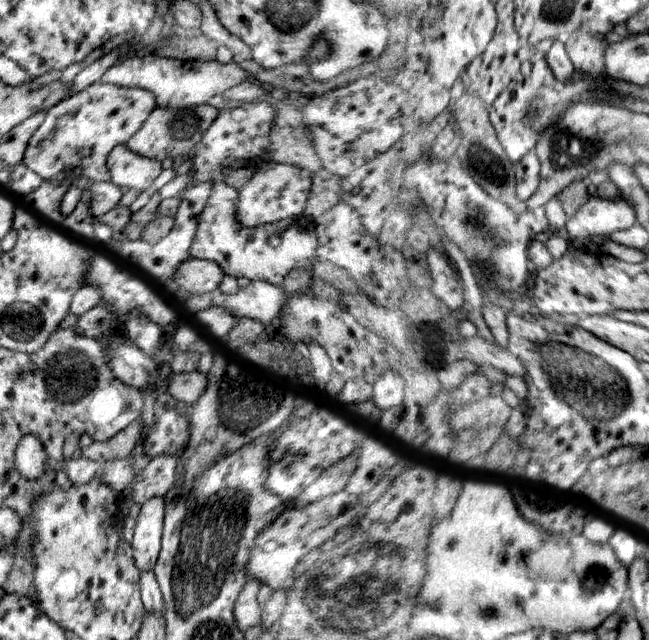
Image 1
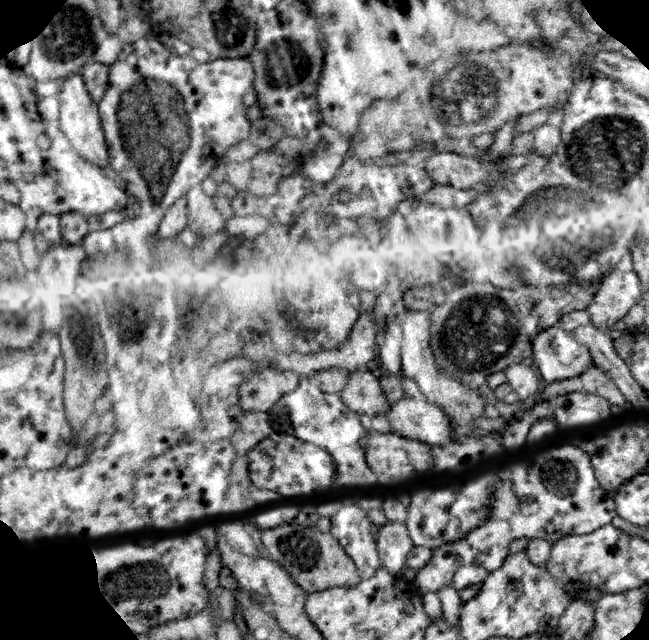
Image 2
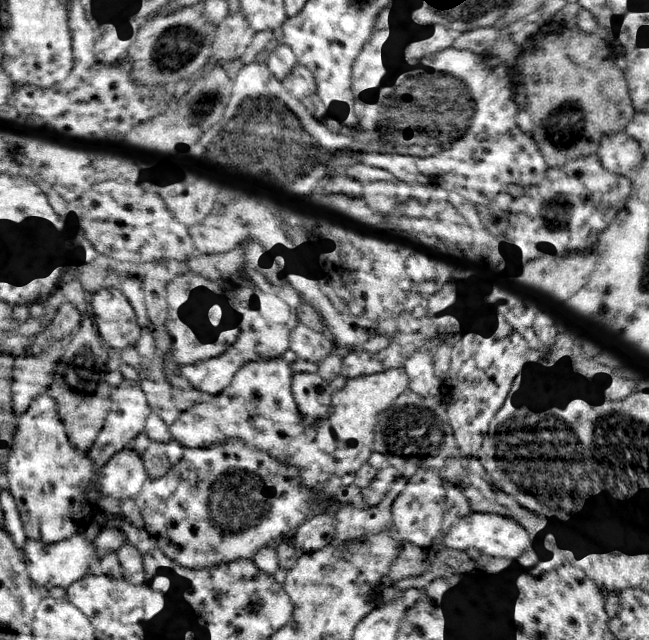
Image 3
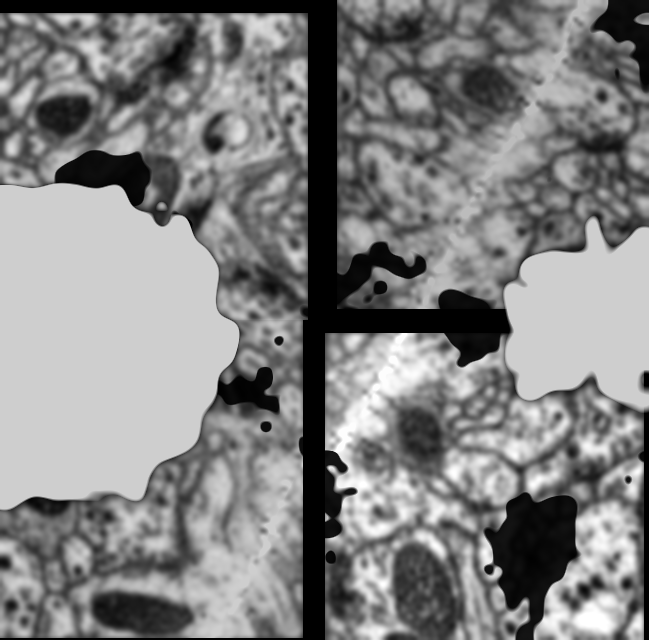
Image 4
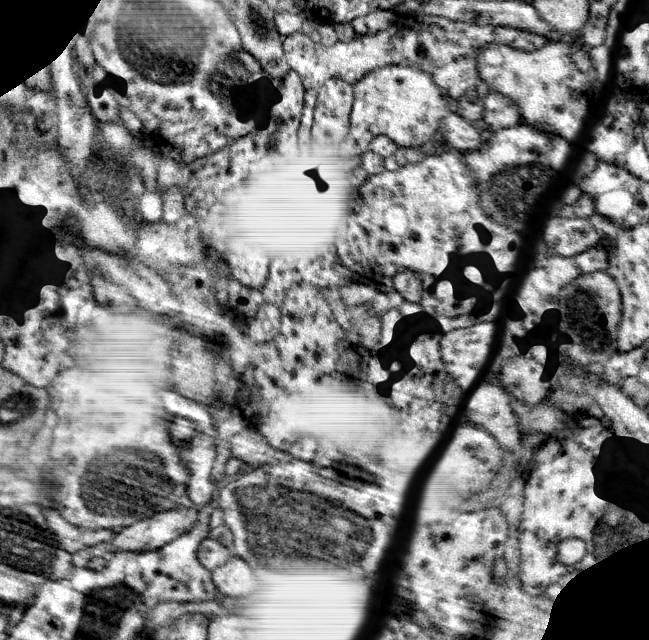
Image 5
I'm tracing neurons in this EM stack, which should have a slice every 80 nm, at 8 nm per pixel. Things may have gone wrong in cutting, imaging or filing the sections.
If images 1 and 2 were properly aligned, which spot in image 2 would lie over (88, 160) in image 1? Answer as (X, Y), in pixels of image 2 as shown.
(383, 587)

